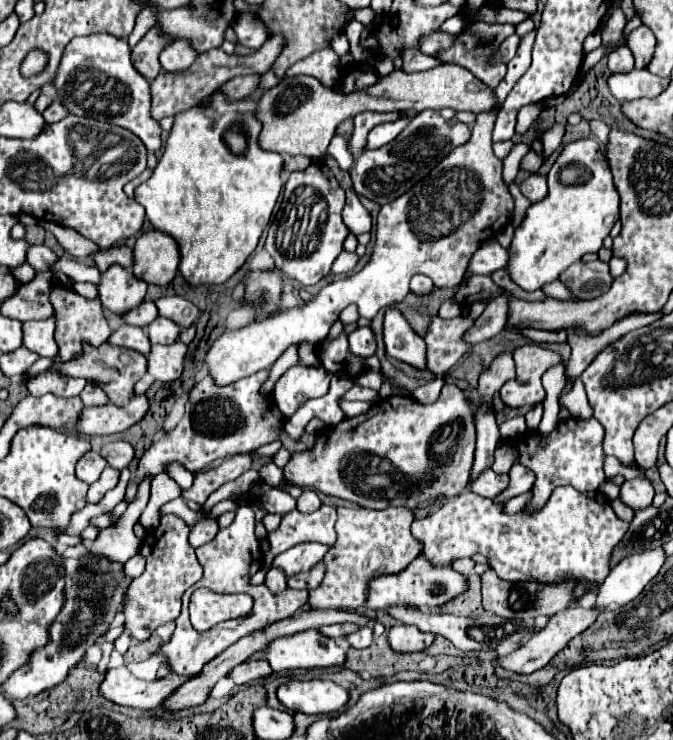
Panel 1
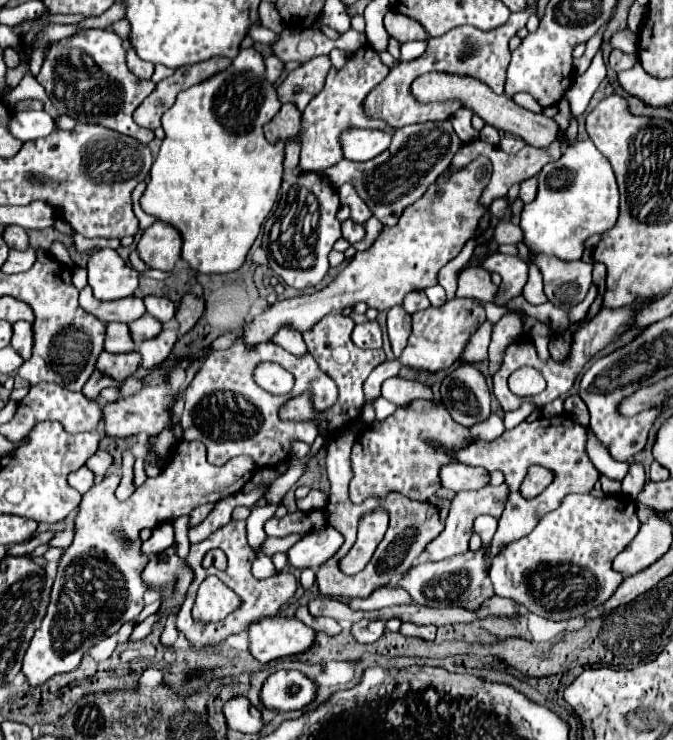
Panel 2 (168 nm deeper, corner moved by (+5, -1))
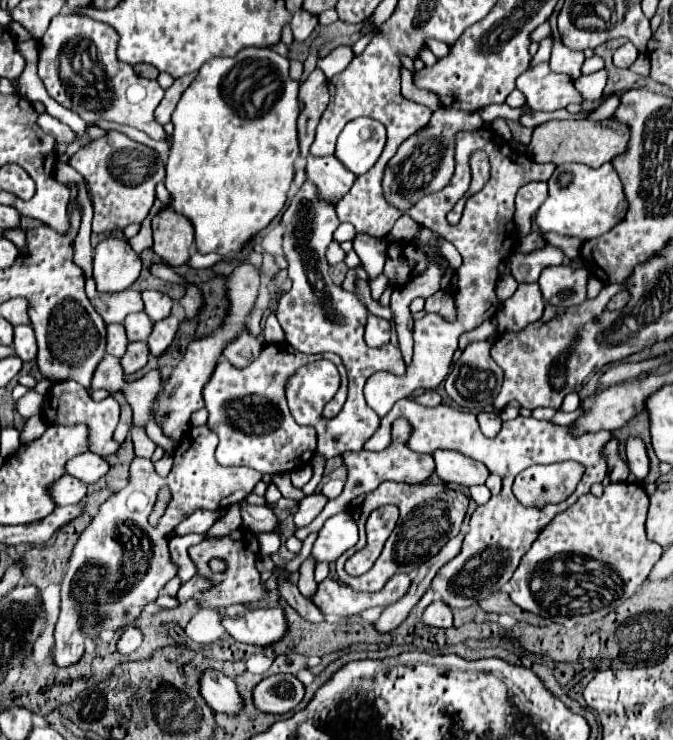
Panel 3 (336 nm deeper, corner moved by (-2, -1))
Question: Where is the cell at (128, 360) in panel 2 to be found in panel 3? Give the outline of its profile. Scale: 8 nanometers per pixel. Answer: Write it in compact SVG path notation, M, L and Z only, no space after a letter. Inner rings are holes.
M144 341L130 343L126 355L120 359L124 373L128 373L128 375L136 373L138 369L142 369L142 367L148 363L148 357L150 357L150 353L148 353L148 343L144 343Z

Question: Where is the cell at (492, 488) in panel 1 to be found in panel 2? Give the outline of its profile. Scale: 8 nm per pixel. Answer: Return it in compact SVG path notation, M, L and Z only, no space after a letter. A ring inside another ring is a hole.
M447 463L439 471L441 485L455 493L465 489L481 489L489 481L489 473L481 467L469 467L463 463Z

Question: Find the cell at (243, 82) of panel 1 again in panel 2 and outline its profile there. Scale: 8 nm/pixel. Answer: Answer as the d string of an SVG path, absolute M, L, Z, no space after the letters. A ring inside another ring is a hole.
M271 55L271 57L265 59L265 65L267 65L267 79L269 79L271 83L275 83L275 81L281 77L281 73L283 73L285 63L283 63L279 57Z

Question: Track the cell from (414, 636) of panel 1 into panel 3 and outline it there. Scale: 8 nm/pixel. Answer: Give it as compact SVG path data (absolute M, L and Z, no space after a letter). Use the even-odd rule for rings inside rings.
M432 601L422 615L422 623L428 627L436 627L436 629L450 629L452 627L452 609L444 605L442 601Z

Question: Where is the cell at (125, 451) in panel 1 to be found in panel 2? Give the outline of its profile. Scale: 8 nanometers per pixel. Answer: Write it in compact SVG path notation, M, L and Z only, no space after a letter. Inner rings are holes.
M97 451L93 457L87 459L87 467L93 471L95 477L103 477L107 473L107 469L111 467L113 463L113 457L107 453L107 451Z

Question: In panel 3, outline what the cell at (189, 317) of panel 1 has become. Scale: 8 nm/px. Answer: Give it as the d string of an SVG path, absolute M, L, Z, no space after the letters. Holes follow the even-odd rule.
M144 291L142 299L144 299L144 311L152 321L166 319L172 311L172 299L160 291Z

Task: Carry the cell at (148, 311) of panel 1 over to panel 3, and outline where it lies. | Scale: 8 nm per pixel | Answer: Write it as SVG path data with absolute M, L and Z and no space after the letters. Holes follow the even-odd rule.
M86 281L86 295L106 323L124 323L130 313L144 311L144 303L138 291L126 289L120 293L98 293L94 281Z

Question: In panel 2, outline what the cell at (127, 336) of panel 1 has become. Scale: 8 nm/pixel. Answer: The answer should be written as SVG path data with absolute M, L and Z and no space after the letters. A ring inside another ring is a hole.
M109 323L105 335L105 351L107 353L129 353L135 349L133 339L129 339L129 327L125 323Z

